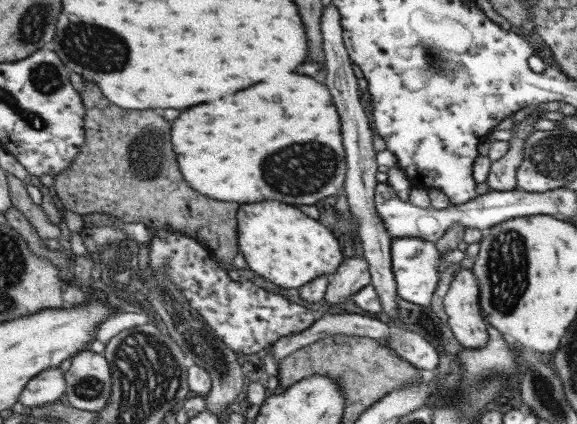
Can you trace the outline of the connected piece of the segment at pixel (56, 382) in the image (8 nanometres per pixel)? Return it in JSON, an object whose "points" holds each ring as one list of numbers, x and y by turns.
{"points":[[49,367,35,375,20,393,18,406,31,408,59,402,65,392,65,371]]}

